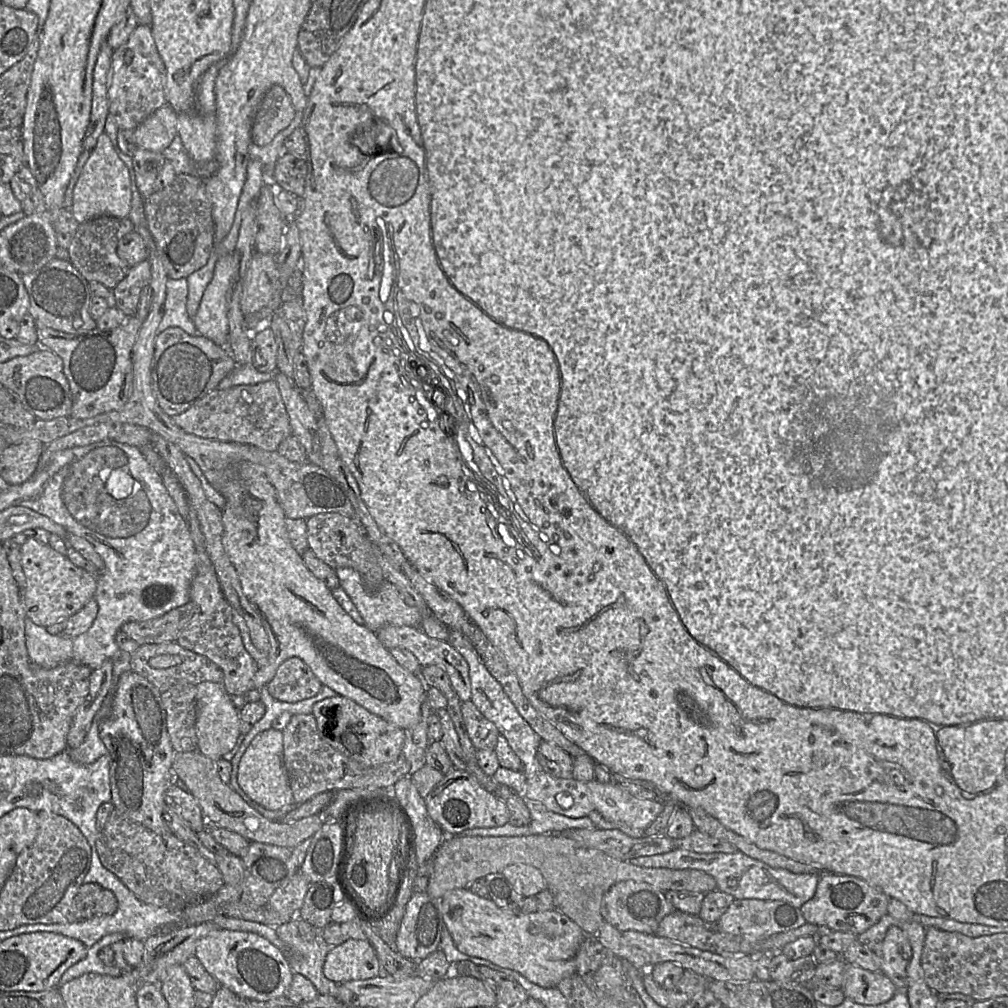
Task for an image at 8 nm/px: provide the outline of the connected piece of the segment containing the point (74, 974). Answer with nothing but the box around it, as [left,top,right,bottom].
[56,933,126,988]

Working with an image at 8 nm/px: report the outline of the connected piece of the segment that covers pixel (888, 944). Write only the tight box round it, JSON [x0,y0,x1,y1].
[878,926,912,990]

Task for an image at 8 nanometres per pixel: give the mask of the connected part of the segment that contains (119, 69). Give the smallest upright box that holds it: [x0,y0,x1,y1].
[108,25,167,130]

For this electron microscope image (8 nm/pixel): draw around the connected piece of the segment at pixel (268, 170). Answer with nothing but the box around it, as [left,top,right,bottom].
[249,112,303,182]

